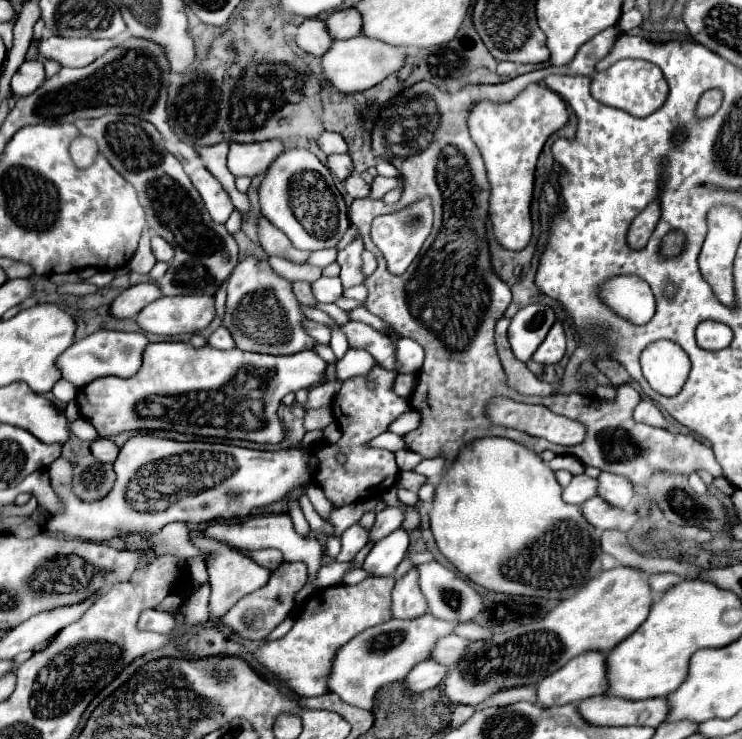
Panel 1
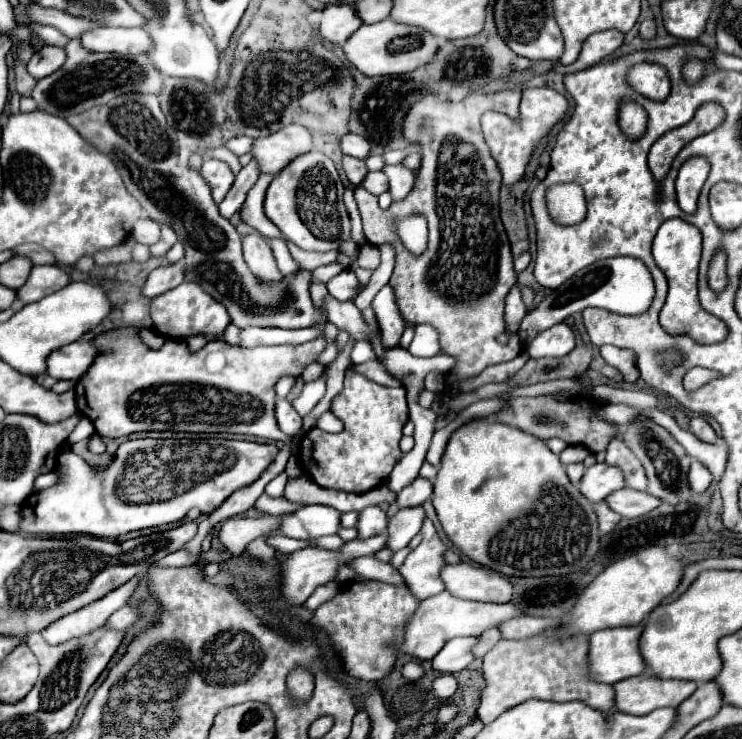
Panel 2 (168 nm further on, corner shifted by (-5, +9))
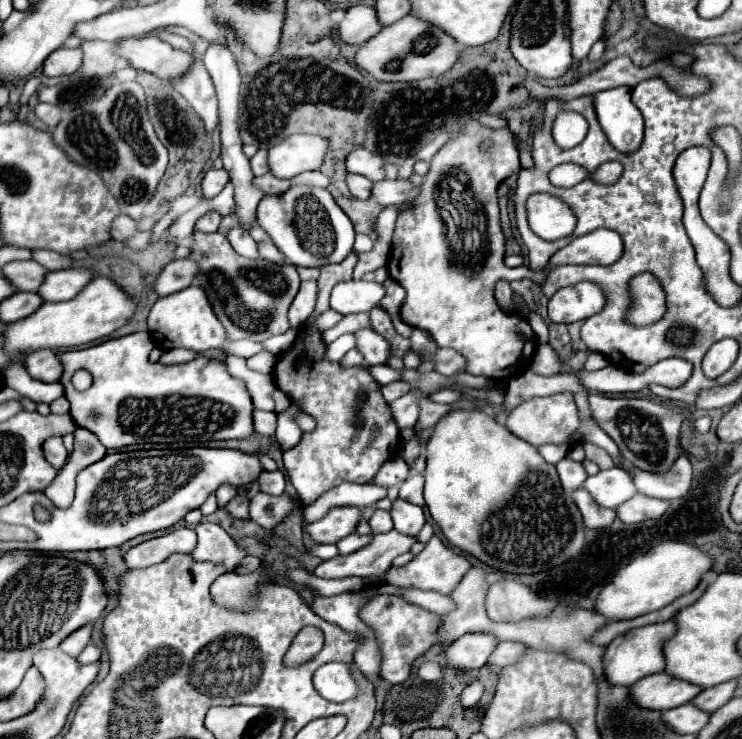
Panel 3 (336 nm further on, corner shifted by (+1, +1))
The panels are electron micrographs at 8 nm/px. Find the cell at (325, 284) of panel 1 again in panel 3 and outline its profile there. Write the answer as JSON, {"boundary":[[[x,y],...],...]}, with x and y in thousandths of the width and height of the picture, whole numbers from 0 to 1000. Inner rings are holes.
{"boundary":[[[469,379],[458,382],[445,401],[445,417],[458,425],[496,422],[518,401],[515,384],[493,379]]]}

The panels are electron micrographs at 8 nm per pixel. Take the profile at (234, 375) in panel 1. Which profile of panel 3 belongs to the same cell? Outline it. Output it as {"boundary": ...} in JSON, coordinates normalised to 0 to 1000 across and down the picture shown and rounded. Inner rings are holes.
{"boundary":[[[181,449],[164,457],[143,460],[137,465],[78,476],[78,484],[86,493],[86,506],[81,520],[94,544],[94,563],[102,576],[116,579],[132,590],[132,595],[146,609],[159,609],[175,601],[202,598],[202,601],[237,601],[237,598],[283,598],[283,595],[329,595],[342,587],[342,547],[334,533],[332,520],[323,512],[315,512],[305,493],[294,484],[261,484],[251,493],[224,495],[216,490],[202,490],[199,479],[205,474],[205,457],[199,449]],[[102,501],[119,501],[127,512],[124,522],[113,530],[105,530],[97,522],[97,506]]]}

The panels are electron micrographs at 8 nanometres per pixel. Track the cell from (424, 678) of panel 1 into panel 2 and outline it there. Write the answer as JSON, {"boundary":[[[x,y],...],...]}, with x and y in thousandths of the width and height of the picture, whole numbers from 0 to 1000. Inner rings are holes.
{"boundary":[[[644,861],[639,863],[609,863],[598,877],[582,890],[582,904],[588,909],[620,909],[628,907],[639,896],[636,877],[644,871]]]}

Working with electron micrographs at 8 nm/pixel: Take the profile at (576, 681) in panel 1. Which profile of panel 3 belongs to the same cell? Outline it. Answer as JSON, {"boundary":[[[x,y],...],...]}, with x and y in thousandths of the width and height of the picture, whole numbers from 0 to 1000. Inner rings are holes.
{"boundary":[[[892,842],[892,844],[876,844],[865,850],[852,850],[838,861],[830,861],[814,880],[811,888],[811,901],[814,901],[814,915],[822,926],[830,928],[852,928],[868,915],[884,912],[895,904],[895,888],[892,888],[892,871],[898,863],[908,858],[908,842]]]}

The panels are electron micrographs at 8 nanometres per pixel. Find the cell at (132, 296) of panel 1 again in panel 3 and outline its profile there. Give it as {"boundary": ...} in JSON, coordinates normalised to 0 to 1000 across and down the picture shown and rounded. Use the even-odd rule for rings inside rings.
{"boundary":[[[251,349],[251,352],[232,352],[210,376],[208,392],[213,401],[226,401],[235,395],[243,395],[259,384],[259,376],[264,373],[267,360]]]}

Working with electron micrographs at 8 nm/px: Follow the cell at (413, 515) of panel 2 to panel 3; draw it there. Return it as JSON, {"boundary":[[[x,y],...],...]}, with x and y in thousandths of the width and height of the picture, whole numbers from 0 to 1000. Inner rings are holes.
{"boundary":[[[539,674],[528,682],[526,698],[531,704],[531,714],[547,725],[563,725],[563,720],[569,717],[571,706],[574,706],[566,685],[558,685],[558,682],[539,677]]]}

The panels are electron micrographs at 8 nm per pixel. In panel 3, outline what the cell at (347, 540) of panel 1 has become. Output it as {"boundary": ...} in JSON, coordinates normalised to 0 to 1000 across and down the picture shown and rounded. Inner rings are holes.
{"boundary":[[[507,690],[507,693],[499,698],[496,709],[499,709],[499,714],[501,714],[501,725],[518,723],[518,720],[526,720],[526,717],[528,717],[528,701],[526,701],[526,696],[518,693],[518,690]]]}

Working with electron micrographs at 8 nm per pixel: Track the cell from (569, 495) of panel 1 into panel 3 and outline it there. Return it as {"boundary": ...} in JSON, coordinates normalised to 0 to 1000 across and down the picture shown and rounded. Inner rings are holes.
{"boundary":[[[830,631],[822,636],[809,636],[801,644],[792,644],[787,660],[814,687],[830,687],[830,682],[838,682],[857,668],[849,641]]]}

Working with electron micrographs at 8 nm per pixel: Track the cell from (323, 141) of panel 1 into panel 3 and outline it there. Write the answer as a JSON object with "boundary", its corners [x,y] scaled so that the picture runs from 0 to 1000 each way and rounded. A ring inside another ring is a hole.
{"boundary":[[[480,200],[466,211],[466,230],[496,238],[501,246],[509,246],[518,241],[515,225],[518,225],[518,217],[512,211],[504,211],[501,206],[493,206],[493,200]]]}

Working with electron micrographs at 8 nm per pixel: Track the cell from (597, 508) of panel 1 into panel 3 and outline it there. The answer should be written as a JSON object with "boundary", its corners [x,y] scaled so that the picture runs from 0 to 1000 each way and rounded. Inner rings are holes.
{"boundary":[[[854,668],[849,677],[844,677],[841,682],[836,682],[830,687],[830,698],[841,709],[857,709],[857,706],[865,706],[865,704],[876,704],[881,698],[892,698],[892,693],[898,693],[900,682],[903,679],[898,679],[898,677]]]}

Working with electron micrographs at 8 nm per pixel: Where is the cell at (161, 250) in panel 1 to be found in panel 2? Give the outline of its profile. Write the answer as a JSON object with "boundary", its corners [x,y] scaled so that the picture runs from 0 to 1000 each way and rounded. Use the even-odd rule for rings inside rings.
{"boundary":[[[189,295],[178,306],[178,319],[183,319],[183,325],[191,330],[210,330],[216,322],[216,306],[202,295]]]}

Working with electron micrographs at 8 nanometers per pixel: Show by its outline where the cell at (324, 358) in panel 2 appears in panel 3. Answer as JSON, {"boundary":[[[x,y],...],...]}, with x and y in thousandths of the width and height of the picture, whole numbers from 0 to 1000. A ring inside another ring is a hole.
{"boundary":[[[464,452],[464,455],[458,455],[456,460],[450,460],[447,465],[442,465],[437,484],[439,484],[442,490],[458,490],[461,482],[464,482],[474,468],[477,468],[477,455],[474,455],[474,452]]]}

